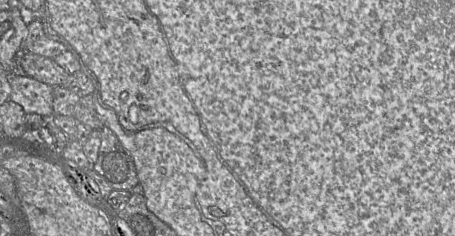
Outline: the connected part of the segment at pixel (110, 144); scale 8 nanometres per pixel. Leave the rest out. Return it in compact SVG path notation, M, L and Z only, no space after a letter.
M109 127L100 129L100 139L99 155L93 169L104 176L113 189L131 190L139 183L132 158Z

